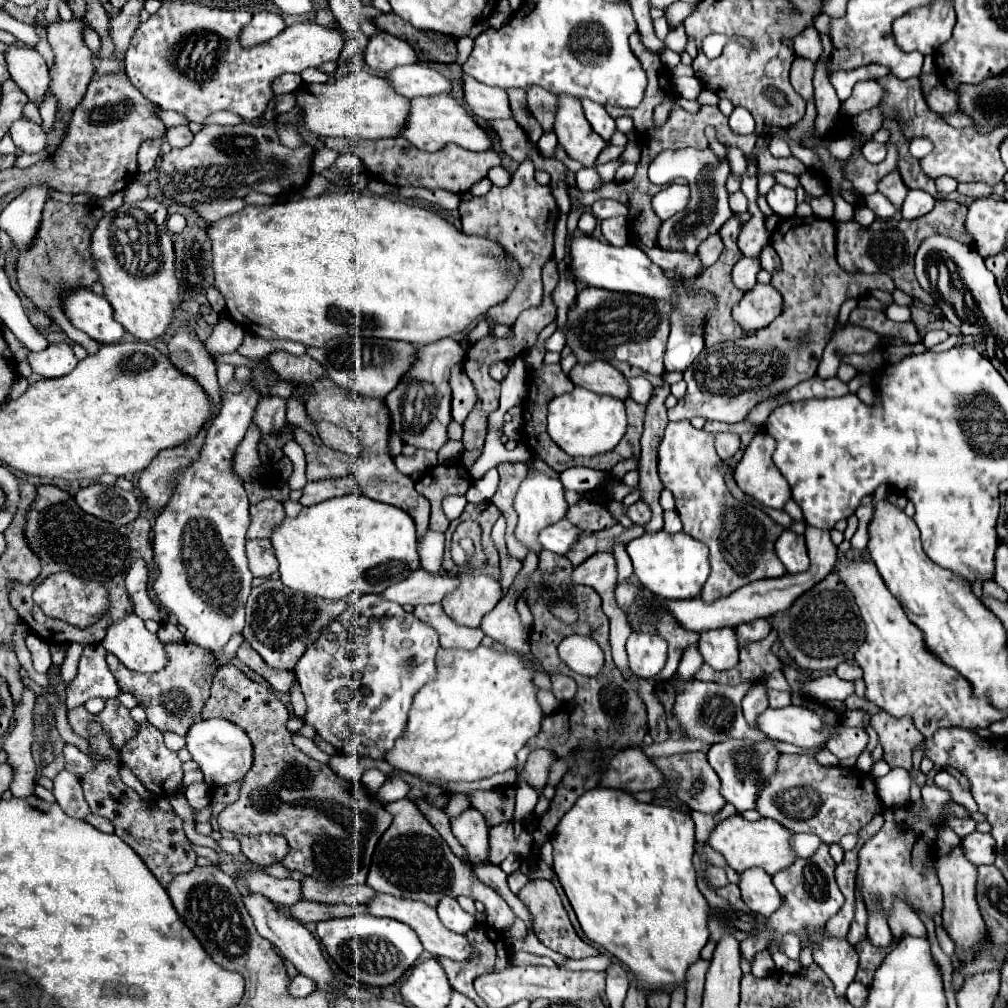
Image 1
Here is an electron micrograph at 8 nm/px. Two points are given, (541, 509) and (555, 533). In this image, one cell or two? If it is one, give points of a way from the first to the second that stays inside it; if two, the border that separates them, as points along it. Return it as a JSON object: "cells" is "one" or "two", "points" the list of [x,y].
{"cells":"two","points":[[543,549],[537,539],[540,530],[546,528],[546,526],[549,526],[550,524],[555,524],[558,523],[560,520],[565,519]]}

